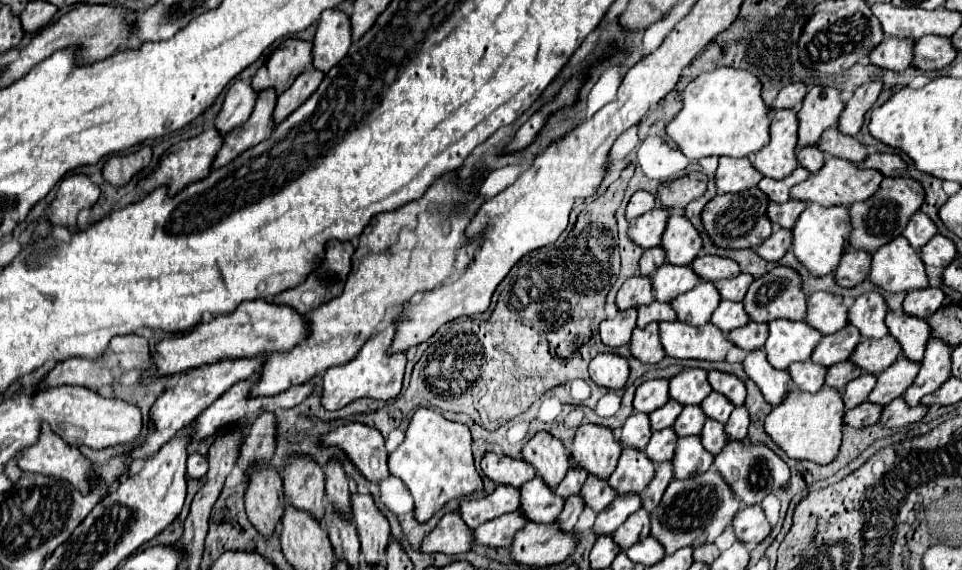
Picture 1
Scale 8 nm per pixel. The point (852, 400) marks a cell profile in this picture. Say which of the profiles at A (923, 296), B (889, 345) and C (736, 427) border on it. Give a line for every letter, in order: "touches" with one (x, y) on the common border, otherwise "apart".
A: apart
B: touches (870, 372)
C: apart

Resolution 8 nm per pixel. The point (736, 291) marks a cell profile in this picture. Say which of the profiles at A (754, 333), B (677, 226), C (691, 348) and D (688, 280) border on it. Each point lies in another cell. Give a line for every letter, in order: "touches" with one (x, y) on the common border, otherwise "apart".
A: apart
B: apart
C: apart
D: apart

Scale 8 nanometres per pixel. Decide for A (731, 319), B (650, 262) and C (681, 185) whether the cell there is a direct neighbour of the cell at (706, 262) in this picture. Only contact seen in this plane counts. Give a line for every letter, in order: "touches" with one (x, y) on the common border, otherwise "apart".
A: apart
B: apart
C: apart

